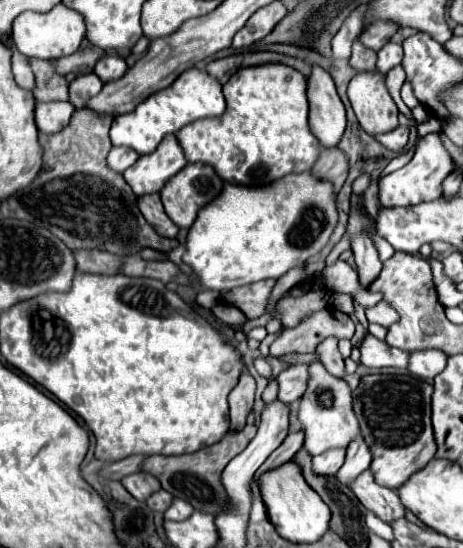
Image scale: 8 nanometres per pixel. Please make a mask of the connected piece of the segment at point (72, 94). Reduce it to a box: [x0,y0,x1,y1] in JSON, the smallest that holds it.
[69,74,103,110]

